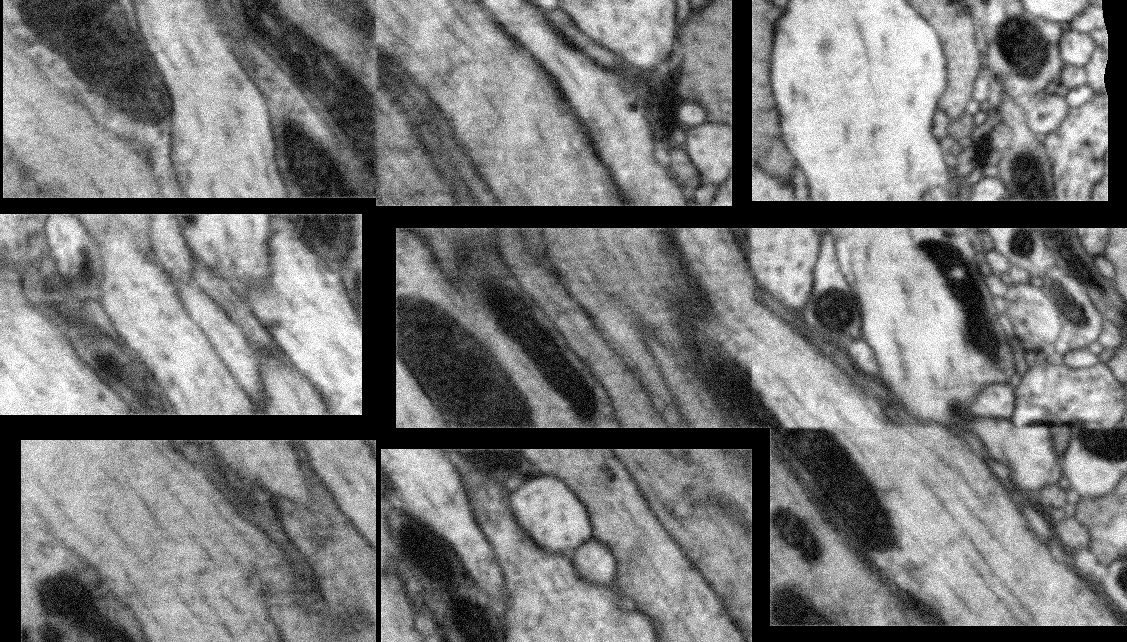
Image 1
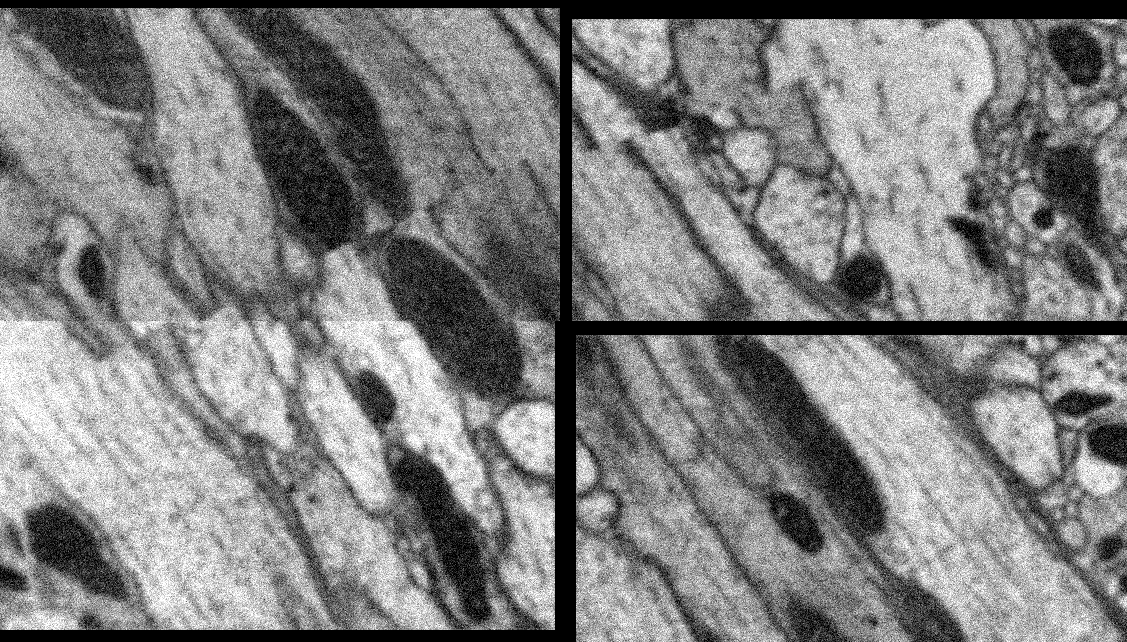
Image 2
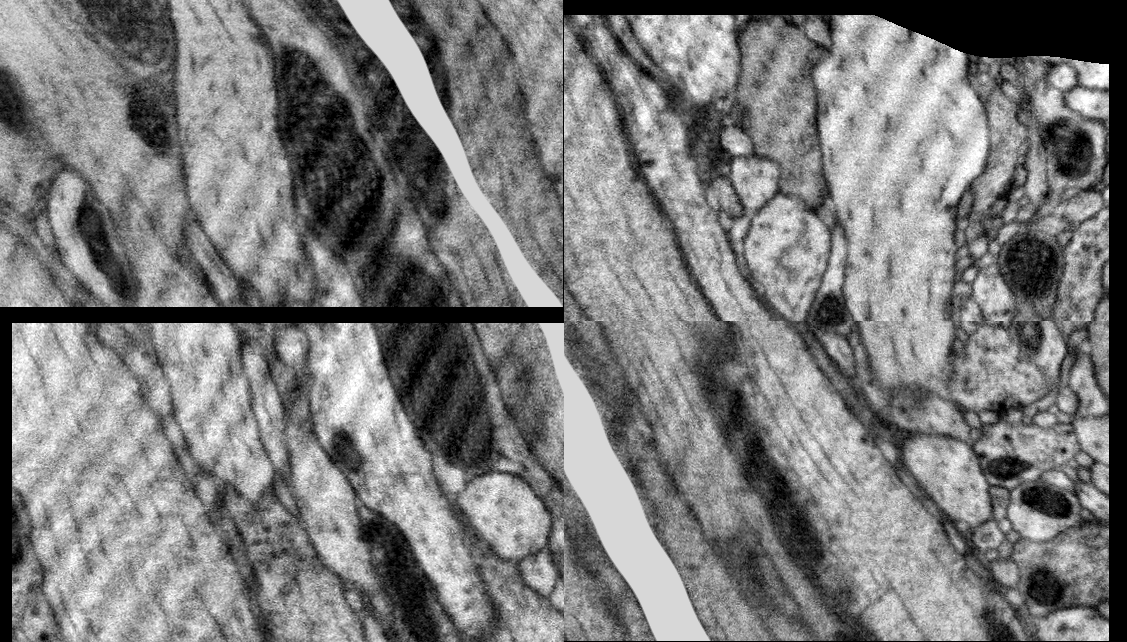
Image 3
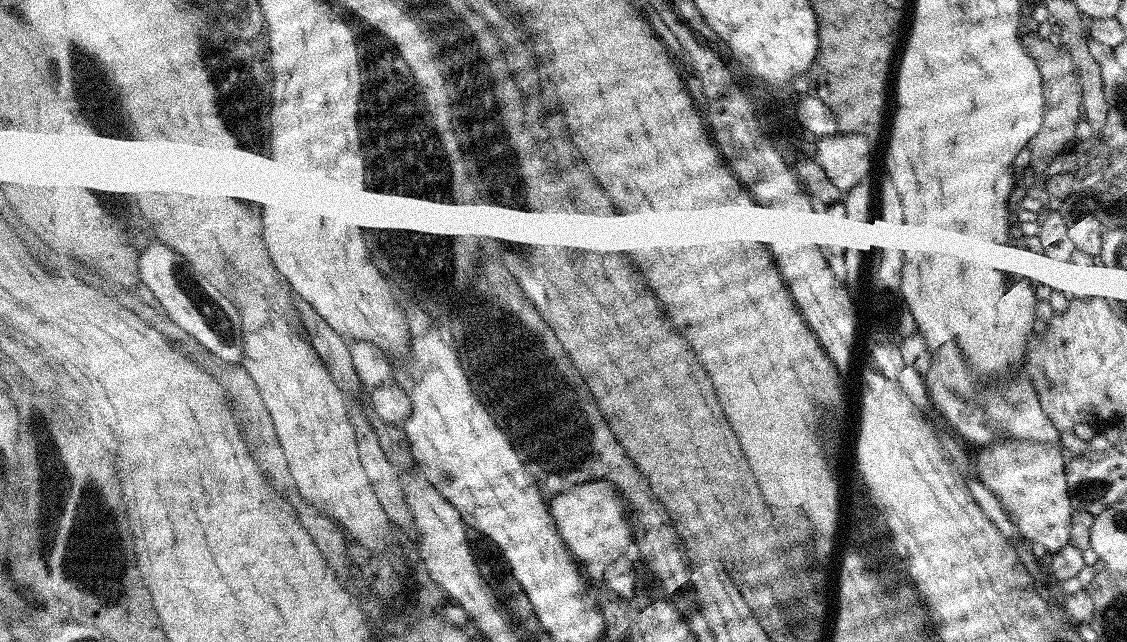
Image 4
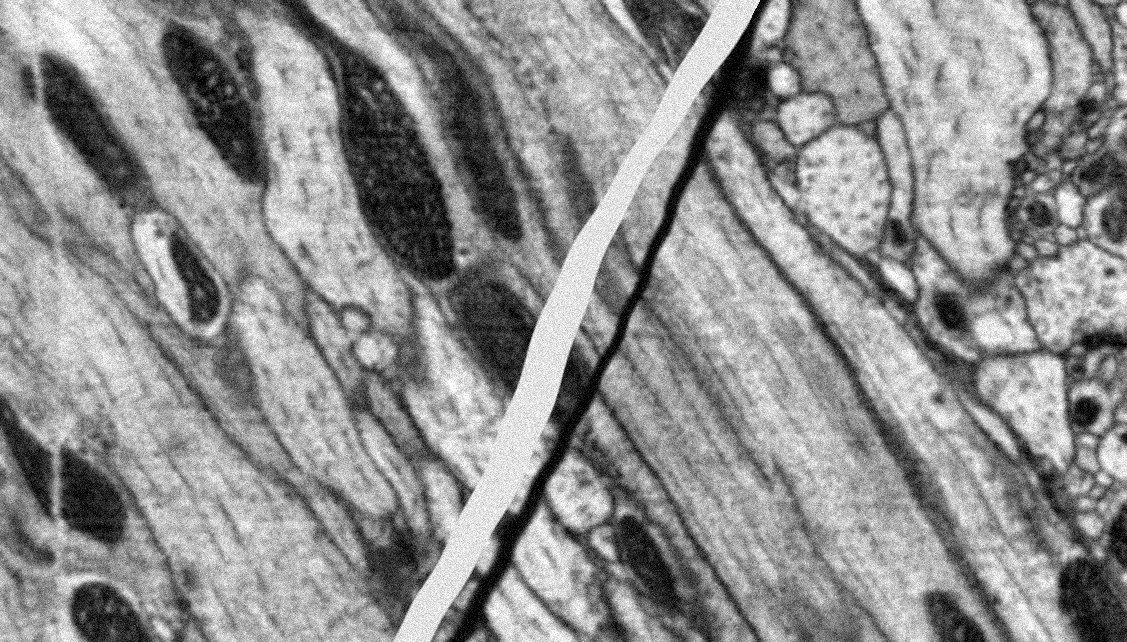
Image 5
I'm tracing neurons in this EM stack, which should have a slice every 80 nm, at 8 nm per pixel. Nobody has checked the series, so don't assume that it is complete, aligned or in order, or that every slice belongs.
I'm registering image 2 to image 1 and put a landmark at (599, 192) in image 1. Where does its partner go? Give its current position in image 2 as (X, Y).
(643, 188)

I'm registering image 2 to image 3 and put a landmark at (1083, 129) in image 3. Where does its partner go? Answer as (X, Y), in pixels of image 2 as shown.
(1087, 37)

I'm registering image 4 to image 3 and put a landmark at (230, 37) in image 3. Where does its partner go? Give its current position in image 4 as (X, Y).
(319, 19)

